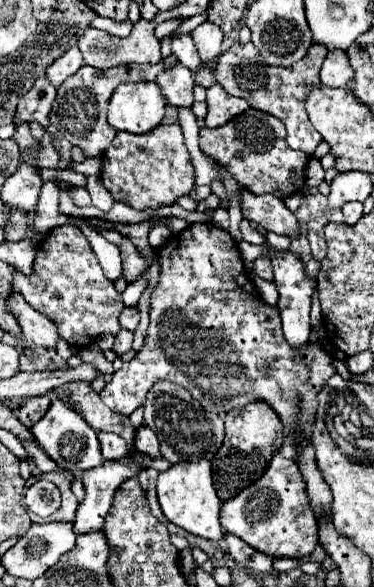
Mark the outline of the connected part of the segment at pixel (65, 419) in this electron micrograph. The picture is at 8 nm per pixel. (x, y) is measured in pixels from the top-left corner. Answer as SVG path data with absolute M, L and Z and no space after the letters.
M53 399L49 411L33 425L31 433L35 435L39 447L63 469L73 471L73 473L81 473L87 469L93 469L97 465L103 463L103 455L101 455L101 445L97 439L97 433L87 425L87 421L73 409L69 409L67 403L63 403L61 399Z

